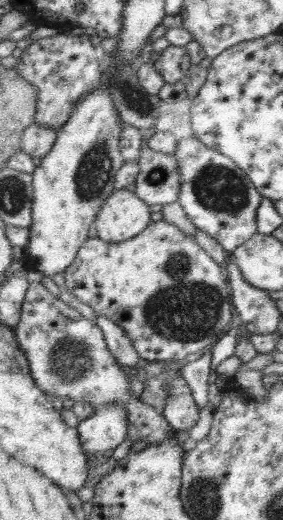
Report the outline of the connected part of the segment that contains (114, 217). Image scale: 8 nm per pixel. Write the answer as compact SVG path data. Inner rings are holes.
M125 188L114 190L106 198L102 209L97 213L94 220L97 236L106 242L120 242L134 237L141 231L144 231L151 222L150 215L153 210L155 208L145 204L134 192L128 191Z

